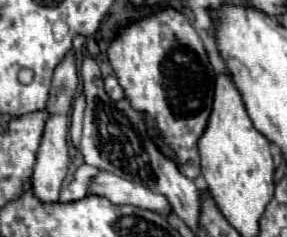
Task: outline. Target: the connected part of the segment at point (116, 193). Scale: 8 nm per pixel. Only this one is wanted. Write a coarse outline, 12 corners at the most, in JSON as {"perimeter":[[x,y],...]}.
{"perimeter":[[100,171],[88,193],[116,205],[172,213],[166,195]]}

